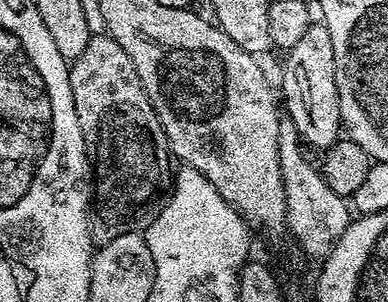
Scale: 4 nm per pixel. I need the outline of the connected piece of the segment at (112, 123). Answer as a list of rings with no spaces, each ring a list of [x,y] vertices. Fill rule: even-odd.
[[[93,35],[85,51],[81,51],[81,55],[69,65],[73,107],[77,111],[77,123],[81,123],[87,156],[91,158],[93,204],[89,209],[89,224],[91,239],[96,246],[109,243],[109,239],[117,239],[117,235],[143,233],[163,210],[163,202],[173,184],[171,148],[167,146],[165,131],[155,109],[141,87],[141,79],[121,43],[114,41],[110,35],[102,36]]]

